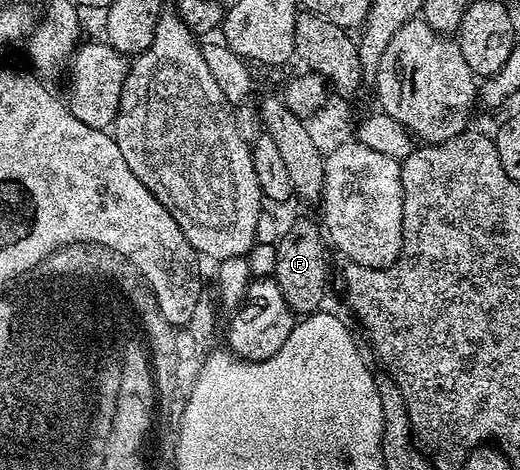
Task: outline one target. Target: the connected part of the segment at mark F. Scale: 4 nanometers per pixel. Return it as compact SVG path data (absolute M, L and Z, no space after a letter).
M317 217L314 218L296 219L283 232L282 239L279 240L278 247L274 250L274 271L272 271L272 277L278 283L288 308L295 316L316 314L323 309L322 301L326 298L326 281L330 278L330 266L326 263L326 246L328 250L328 242L324 237L324 230L320 225L319 219Z

